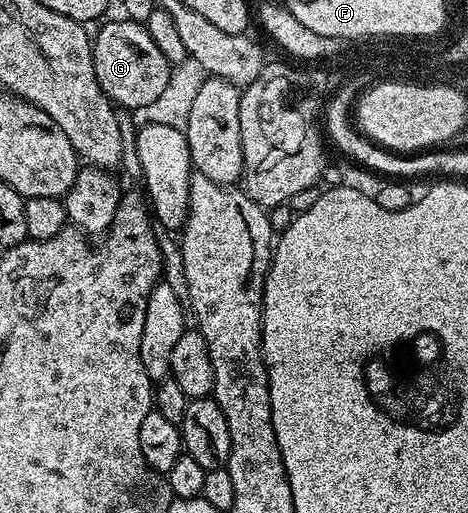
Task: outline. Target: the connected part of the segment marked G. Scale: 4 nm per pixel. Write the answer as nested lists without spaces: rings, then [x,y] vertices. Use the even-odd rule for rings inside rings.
[[[119,17],[113,23],[99,24],[100,32],[92,39],[92,60],[98,85],[117,108],[146,108],[162,94],[171,79],[173,64],[162,57],[162,49],[154,45],[147,26],[133,19]]]

